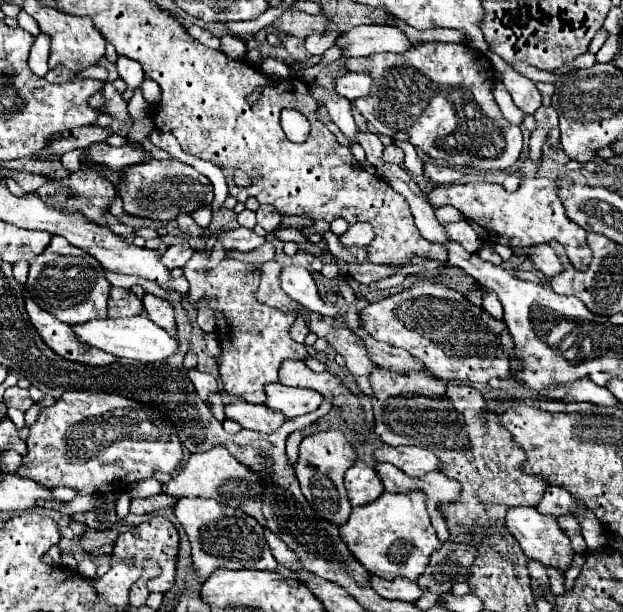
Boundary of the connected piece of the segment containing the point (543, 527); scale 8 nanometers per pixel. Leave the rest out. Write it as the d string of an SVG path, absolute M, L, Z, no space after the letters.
M509 508L505 516L505 526L511 532L511 536L519 542L521 550L527 558L539 560L545 566L553 566L559 570L567 570L573 560L573 548L569 544L569 538L559 530L557 518L539 514L537 508Z

